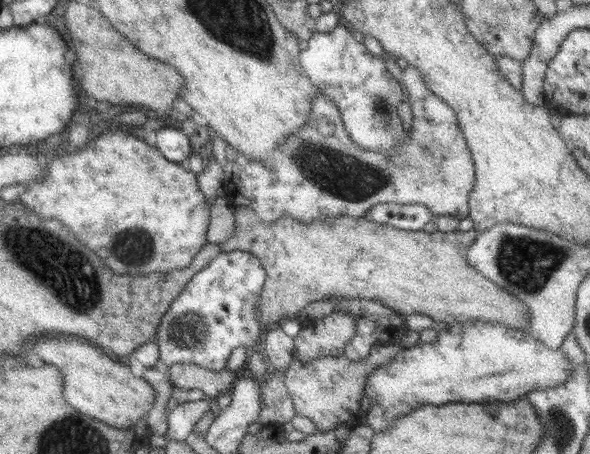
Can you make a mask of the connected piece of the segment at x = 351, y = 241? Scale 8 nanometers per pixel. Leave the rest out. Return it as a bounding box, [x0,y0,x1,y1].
[218,205,529,332]

